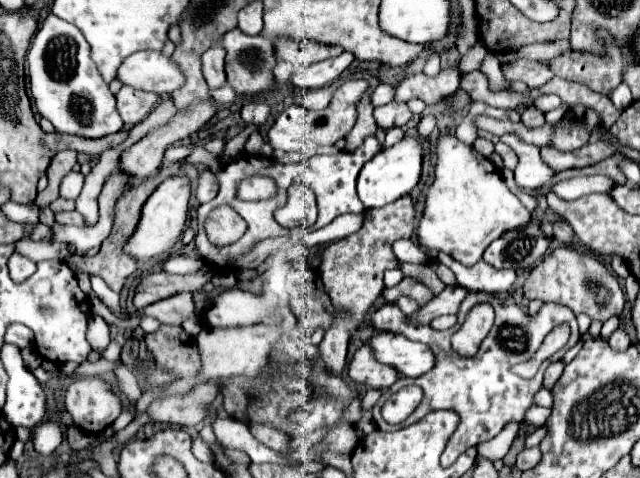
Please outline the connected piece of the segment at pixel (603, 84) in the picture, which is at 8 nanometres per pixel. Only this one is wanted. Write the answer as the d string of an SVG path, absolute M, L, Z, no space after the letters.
M602 32L600 36L604 36L608 46L608 54L604 58L586 52L568 52L550 62L552 72L564 80L580 82L598 94L610 94L622 82L624 60L612 38Z

